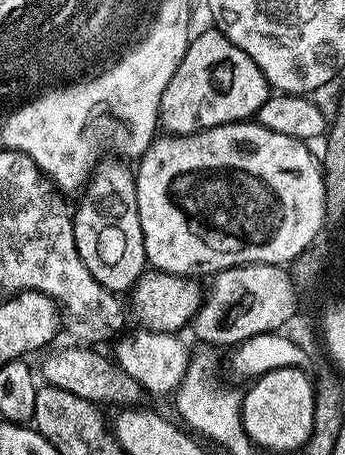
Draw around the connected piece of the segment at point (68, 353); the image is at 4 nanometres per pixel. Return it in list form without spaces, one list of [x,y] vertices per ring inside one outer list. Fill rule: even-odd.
[[[91,346],[86,347],[60,347],[57,351],[52,351],[40,363],[38,375],[47,386],[66,389],[83,399],[89,399],[90,402],[100,405],[114,401],[124,403],[120,405],[132,405],[139,395],[142,395],[142,388],[139,383],[130,377],[111,358],[99,355],[99,350]],[[94,350],[94,351],[91,351]],[[44,378],[44,379],[42,379]]]

